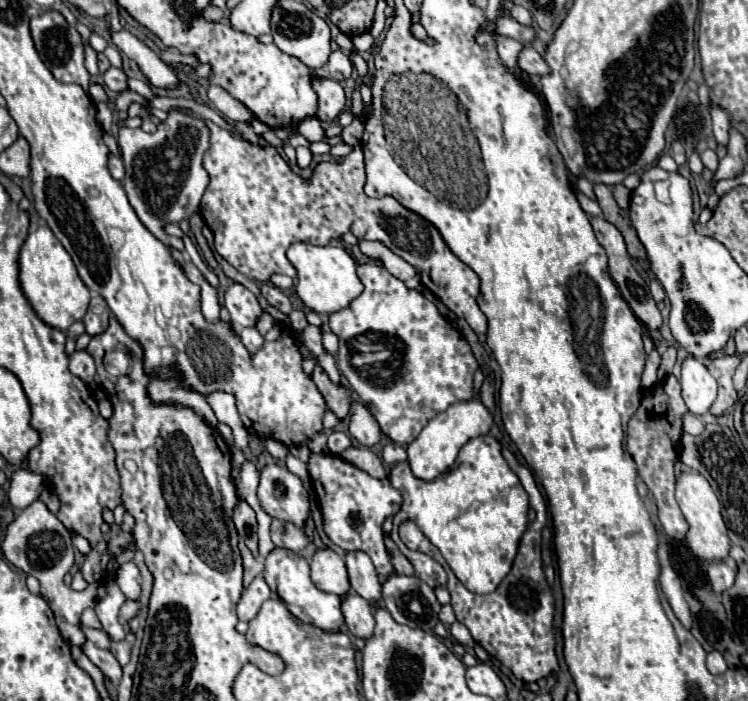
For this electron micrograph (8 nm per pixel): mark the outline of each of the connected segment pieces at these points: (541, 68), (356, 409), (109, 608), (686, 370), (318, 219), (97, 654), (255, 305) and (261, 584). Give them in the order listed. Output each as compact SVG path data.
M525 46L525 50L519 54L519 68L525 70L527 74L539 74L539 76L547 76L551 72L547 62L533 50L533 46Z
M357 400L351 402L351 414L347 416L349 420L349 436L365 446L365 448L371 448L375 444L379 444L381 440L381 428L377 424L377 420L373 418L373 414Z
M103 576L103 586L105 586L105 596L95 604L95 612L109 638L115 642L121 642L125 640L125 628L119 622L119 612L121 612L121 606L127 602L127 598L119 590L113 576Z
M689 356L681 364L681 390L683 390L683 400L689 408L691 414L705 414L709 412L711 404L717 398L717 380L709 374L707 366Z
M207 122L207 126L211 130L211 146L203 156L203 168L207 170L211 182L201 200L201 216L207 222L207 226L213 230L215 250L241 274L249 276L259 284L269 282L271 274L287 274L295 278L297 276L295 268L289 264L285 256L285 250L293 242L309 242L309 244L325 246L329 244L329 240L337 240L345 232L353 232L359 240L383 242L389 250L393 250L397 256L409 262L421 274L423 286L429 288L457 316L463 316L477 334L483 334L487 330L487 318L475 302L479 294L479 276L447 248L441 234L431 222L403 208L391 196L369 198L363 192L363 150L359 144L353 146L351 154L347 154L341 162L321 162L313 170L313 178L303 180L291 172L287 162L279 156L279 152L273 146L251 144L239 134L223 130L213 122Z
M89 640L84 643L82 650L91 658L91 662L95 662L95 664L101 668L101 672L103 672L113 684L119 684L119 680L121 680L121 664L117 662L117 658L115 658L111 652L97 648Z
M231 284L223 296L223 306L229 310L229 316L235 326L249 328L255 326L261 318L263 310L253 292L249 292L243 284Z
M257 576L241 594L241 600L237 604L237 614L239 614L239 620L245 620L249 622L261 608L261 604L271 596L271 590L269 586L265 584L263 576Z

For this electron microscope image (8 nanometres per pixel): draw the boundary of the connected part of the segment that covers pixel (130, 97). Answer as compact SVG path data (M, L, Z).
M127 90L127 92L121 92L119 96L117 96L117 100L115 100L115 108L117 110L123 110L123 112L127 112L127 108L129 108L129 104L131 102L139 102L139 104L145 104L145 100L137 94L137 92L131 92L131 90Z

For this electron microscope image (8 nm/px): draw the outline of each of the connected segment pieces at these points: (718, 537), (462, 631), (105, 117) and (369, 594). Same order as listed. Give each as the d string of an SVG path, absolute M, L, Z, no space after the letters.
M697 470L681 472L681 476L677 478L675 496L677 496L677 502L683 510L683 516L689 522L686 542L689 542L691 550L703 560L723 560L723 558L727 558L729 536L727 536L727 526L725 526L723 516L721 516L721 502L715 496L711 484L705 480L705 476Z
M453 622L449 630L451 630L453 638L455 638L459 644L463 644L465 648L473 648L473 646L475 646L475 642L473 642L473 638L471 638L471 632L469 632L461 622Z
M105 102L97 104L97 122L101 124L101 128L105 132L109 132L111 126L113 126L113 112L111 112L111 108Z
M347 552L345 564L351 588L371 606L377 606L381 602L381 584L369 556L365 556L365 552Z

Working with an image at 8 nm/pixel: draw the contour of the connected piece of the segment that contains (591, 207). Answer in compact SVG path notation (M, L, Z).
M577 192L577 198L579 198L579 204L581 204L581 208L591 216L591 218L595 218L595 216L601 216L601 208L599 208L599 204L597 202L593 202L593 200L589 200L585 194L581 194L581 192Z

